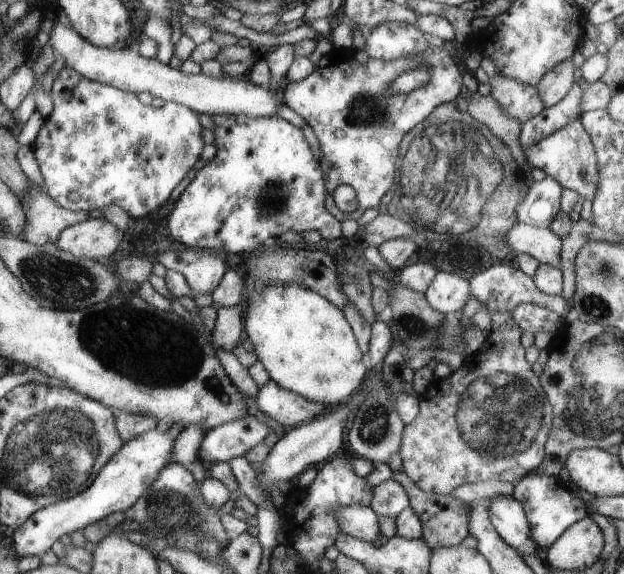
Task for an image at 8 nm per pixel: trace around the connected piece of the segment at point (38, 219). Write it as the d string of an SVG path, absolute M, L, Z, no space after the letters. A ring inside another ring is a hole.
M39 186L29 187L23 197L25 209L25 231L21 239L33 245L47 245L59 239L60 233L72 225L89 221L89 212L72 212L63 209L45 190Z

